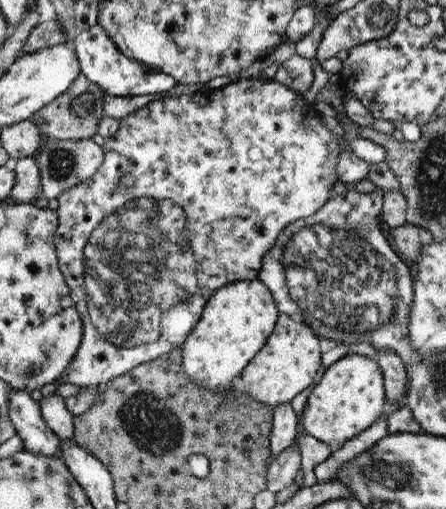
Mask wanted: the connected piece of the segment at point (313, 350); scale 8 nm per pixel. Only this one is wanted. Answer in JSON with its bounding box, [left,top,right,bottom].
[239,313,320,407]

